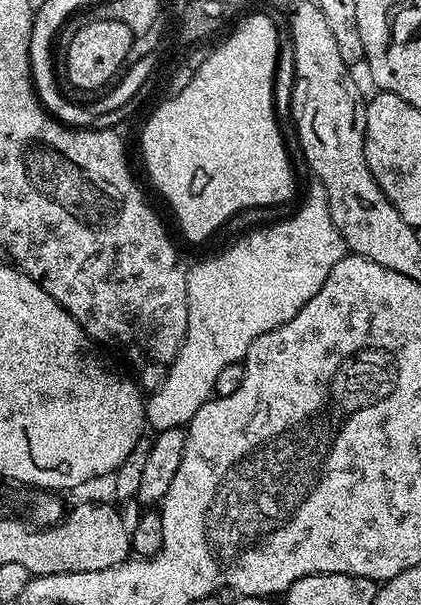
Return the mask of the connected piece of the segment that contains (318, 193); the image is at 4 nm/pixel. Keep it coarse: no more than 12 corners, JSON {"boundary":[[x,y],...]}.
{"boundary":[[311,181],[291,218],[186,271],[188,328],[146,398],[183,429],[216,375],[348,251]]}

